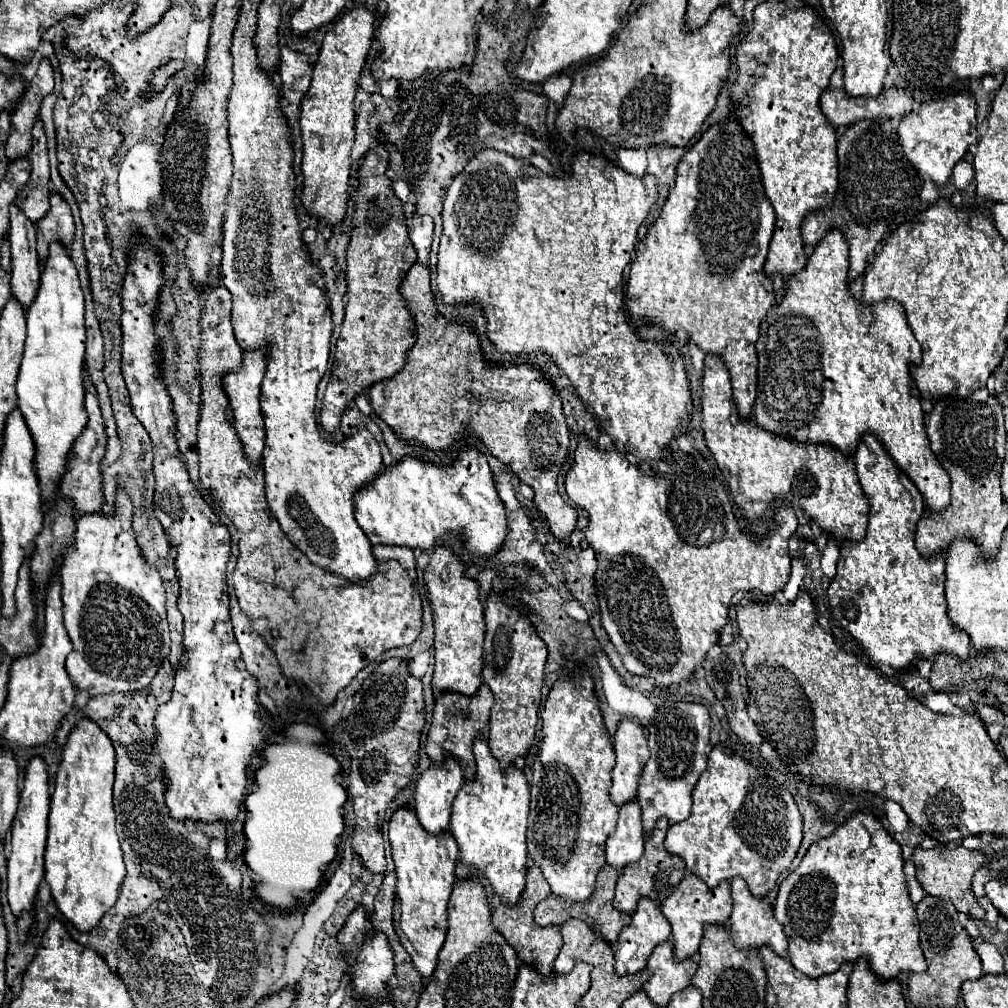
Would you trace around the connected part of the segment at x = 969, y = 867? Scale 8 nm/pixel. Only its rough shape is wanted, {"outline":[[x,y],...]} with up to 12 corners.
{"outline":[[915,847],[917,879],[929,895],[985,917],[971,891],[985,853]]}

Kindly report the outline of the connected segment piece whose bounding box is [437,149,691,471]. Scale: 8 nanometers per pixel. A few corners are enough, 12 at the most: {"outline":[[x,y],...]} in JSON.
{"outline":[[479,151],[447,187],[443,305],[547,355],[659,469],[683,357],[641,341],[623,267],[651,175]]}

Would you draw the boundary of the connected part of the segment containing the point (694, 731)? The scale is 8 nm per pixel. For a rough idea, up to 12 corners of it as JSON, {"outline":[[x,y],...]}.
{"outline":[[661,703],[639,777],[643,833],[691,813],[709,711]]}

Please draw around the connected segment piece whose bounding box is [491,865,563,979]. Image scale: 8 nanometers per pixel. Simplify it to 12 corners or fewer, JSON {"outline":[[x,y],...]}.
{"outline":[[537,865],[513,907],[493,925],[521,963],[545,979],[563,945],[559,927],[539,927],[535,907],[551,893]]}

